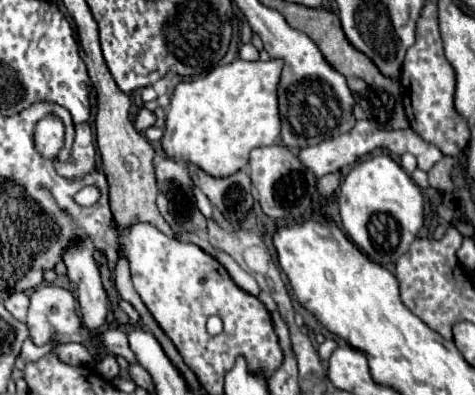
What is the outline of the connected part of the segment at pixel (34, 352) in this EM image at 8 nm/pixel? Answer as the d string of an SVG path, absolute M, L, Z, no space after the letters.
M27 339L27 341L23 343L23 349L21 349L21 357L19 357L19 359L39 359L39 357L43 357L47 351L49 351L47 345L35 345L31 339Z

